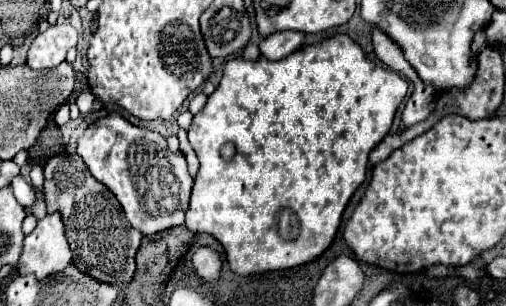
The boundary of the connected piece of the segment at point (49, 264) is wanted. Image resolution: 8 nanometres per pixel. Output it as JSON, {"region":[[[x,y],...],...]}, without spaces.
{"region":[[[54,212],[38,220],[34,232],[24,238],[18,270],[20,274],[36,274],[38,278],[46,278],[52,272],[62,272],[70,260],[72,252],[66,240],[66,228],[60,212]]]}

